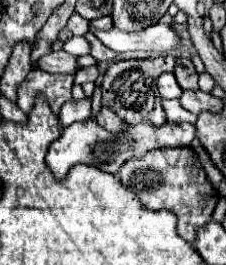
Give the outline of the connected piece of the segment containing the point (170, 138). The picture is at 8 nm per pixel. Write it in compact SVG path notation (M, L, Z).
M93 118L85 122L75 122L63 130L63 134L49 146L47 152L47 166L53 170L57 178L63 178L71 166L75 164L89 164L95 166L103 172L115 174L125 160L131 158L141 158L145 152L155 150L155 148L177 148L177 146L189 146L191 140L195 138L195 126L193 124L171 124L165 122L163 126L155 126L149 122L139 122L139 124L127 124L125 132L121 136L113 136L105 128L101 128Z

